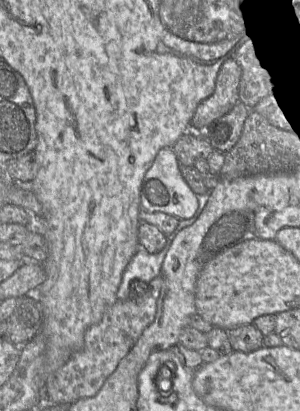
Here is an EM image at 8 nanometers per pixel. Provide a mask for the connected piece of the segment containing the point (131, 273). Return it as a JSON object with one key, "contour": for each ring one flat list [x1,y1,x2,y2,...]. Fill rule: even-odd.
{"contour":[[168,242,158,253,149,253,144,248,139,247,123,272,117,291,118,300,129,299,130,283,133,280,149,283,154,278,161,276,163,261,171,247,171,244]]}

